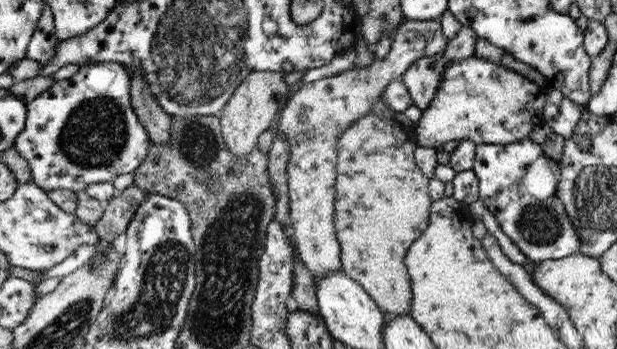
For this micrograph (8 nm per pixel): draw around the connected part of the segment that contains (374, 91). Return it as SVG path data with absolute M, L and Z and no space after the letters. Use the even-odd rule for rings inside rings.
M404 19L392 38L394 40L391 42L390 52L382 60L375 59L374 64L371 64L368 69L352 69L332 78L324 78L302 85L299 90L291 93L284 108L278 112L279 118L274 128L278 133L284 133L288 137L288 150L290 153L286 175L288 175L287 188L292 235L294 236L294 242L296 242L298 258L302 260L302 264L312 274L315 285L328 272L343 270L340 260L340 243L338 237L336 237L336 229L334 229L335 182L337 180L338 138L340 138L340 133L346 131L350 124L356 122L356 119L360 119L360 117L364 117L368 112L371 112L372 105L376 103L376 99L381 98L386 85L401 78L411 64L424 56L442 54L448 44L448 39L444 36L438 20Z

